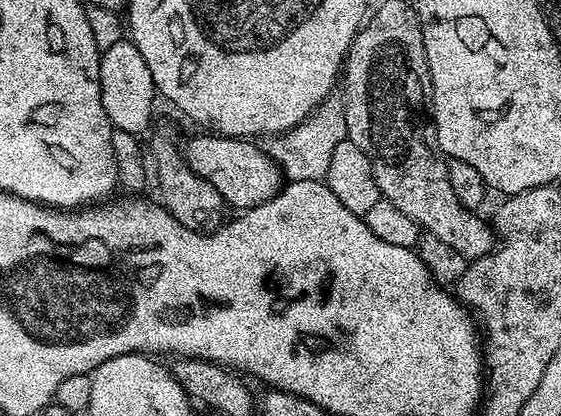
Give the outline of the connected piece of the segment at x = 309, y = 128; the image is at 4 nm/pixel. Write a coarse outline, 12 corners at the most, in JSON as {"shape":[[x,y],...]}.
{"shape":[[332,93],[270,140],[284,180],[323,181],[347,138]]}

